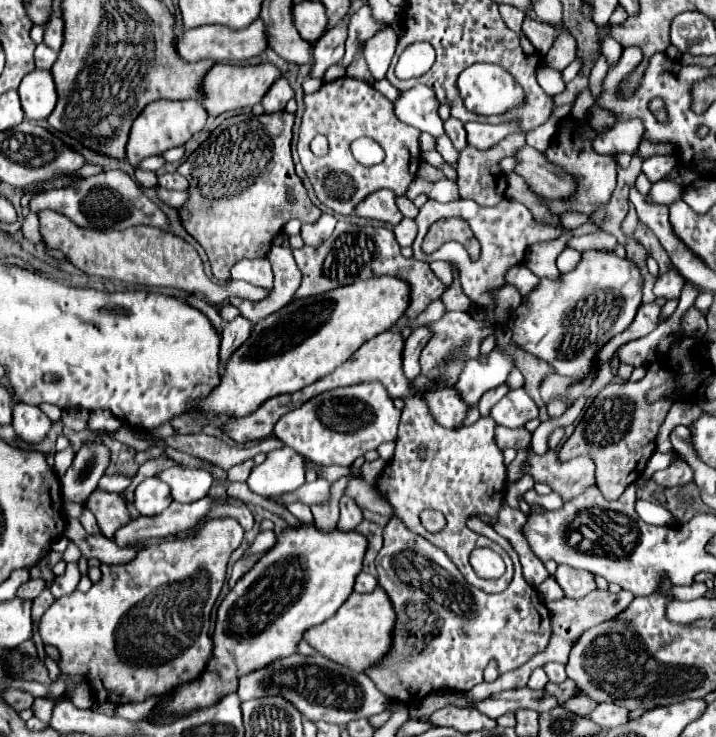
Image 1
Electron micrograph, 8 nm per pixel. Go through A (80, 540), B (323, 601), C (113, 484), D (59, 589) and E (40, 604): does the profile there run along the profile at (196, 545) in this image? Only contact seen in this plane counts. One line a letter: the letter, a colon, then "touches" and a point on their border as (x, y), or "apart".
A: touches (120, 563)
B: touches (195, 678)
C: apart
D: touches (65, 595)
E: touches (45, 610)

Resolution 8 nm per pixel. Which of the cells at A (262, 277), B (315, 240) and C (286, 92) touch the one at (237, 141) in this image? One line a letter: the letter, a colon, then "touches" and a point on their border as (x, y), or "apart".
A: touches (242, 259)
B: touches (312, 222)
C: touches (274, 111)

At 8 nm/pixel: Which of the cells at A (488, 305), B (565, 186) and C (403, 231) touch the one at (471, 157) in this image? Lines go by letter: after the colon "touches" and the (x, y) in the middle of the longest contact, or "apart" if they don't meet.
A: touches (479, 204)
B: touches (519, 149)
C: apart

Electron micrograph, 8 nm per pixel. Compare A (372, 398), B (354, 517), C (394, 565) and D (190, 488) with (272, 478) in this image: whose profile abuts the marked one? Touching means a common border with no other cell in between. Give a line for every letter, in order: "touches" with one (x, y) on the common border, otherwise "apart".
A: touches (295, 451)
B: apart
C: apart
D: apart

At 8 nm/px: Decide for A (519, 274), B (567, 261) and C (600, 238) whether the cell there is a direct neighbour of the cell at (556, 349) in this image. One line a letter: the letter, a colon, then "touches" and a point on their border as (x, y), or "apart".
A: touches (533, 288)
B: touches (575, 266)
C: touches (597, 250)

